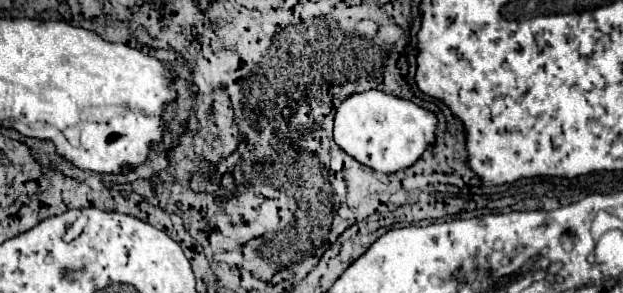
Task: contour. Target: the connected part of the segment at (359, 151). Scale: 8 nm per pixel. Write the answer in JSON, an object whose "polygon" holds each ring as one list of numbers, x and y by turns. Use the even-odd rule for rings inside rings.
{"polygon":[[364,91,350,95,340,103,334,117,334,143,362,165,382,173,394,173,410,167,422,155,426,145,434,143,434,129,436,129,436,117,430,111,414,105,412,101,386,95,382,91]]}

